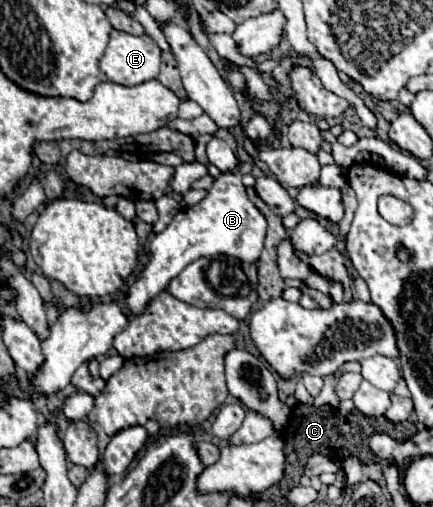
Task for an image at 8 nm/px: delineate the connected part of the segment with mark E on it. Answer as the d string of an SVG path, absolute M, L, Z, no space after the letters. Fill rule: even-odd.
M122 31L110 33L110 43L106 47L106 53L100 61L102 73L112 81L120 85L140 85L144 81L156 79L160 73L160 47L148 37L148 35L130 35Z

